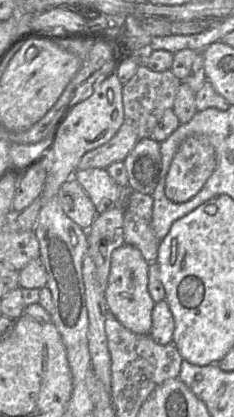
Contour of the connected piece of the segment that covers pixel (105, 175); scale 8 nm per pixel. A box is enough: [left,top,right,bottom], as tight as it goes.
[73,169,120,214]

